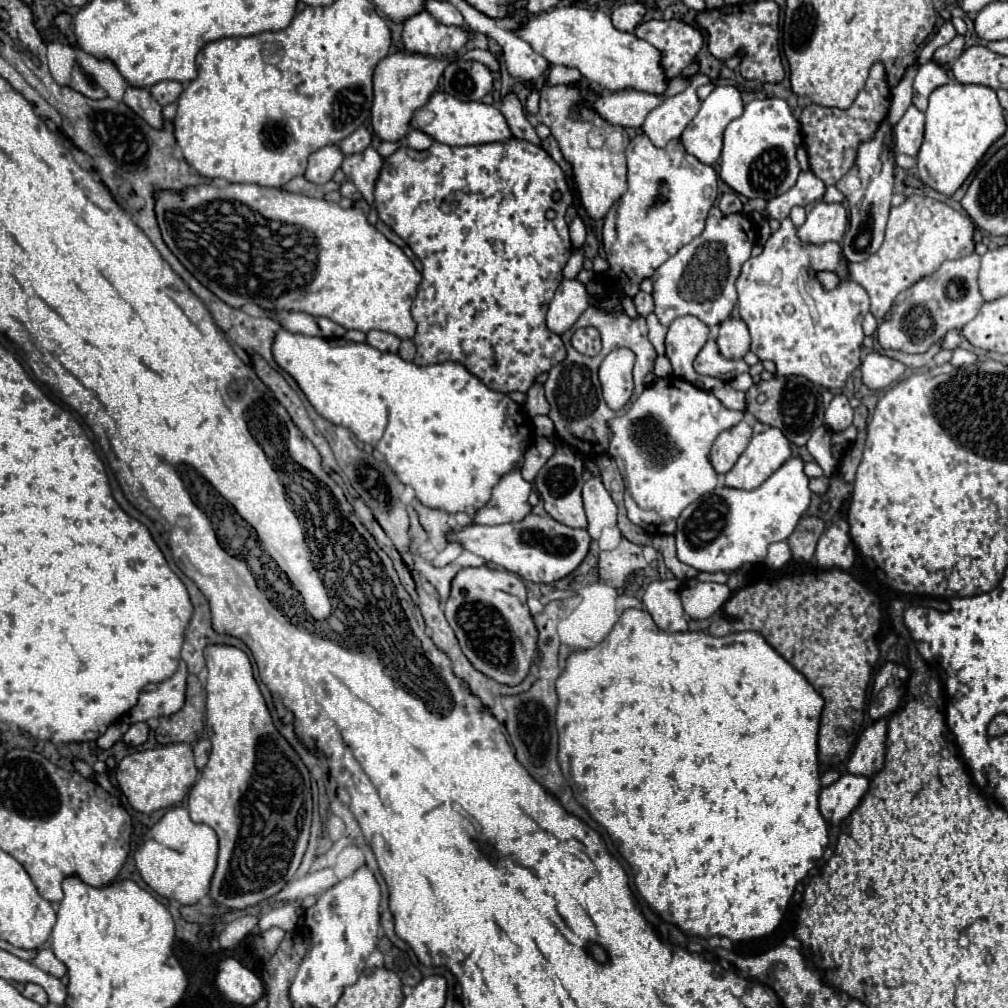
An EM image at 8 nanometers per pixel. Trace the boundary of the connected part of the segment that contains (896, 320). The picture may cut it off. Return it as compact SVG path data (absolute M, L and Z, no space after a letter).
M978 254L948 260L934 276L922 278L906 292L902 292L902 296L898 296L898 300L894 302L894 308L878 326L876 338L882 348L904 350L908 354L926 352L934 342L942 340L948 330L962 328L962 324L970 322L978 314L978 308L984 304L982 294L978 290L978 268Z

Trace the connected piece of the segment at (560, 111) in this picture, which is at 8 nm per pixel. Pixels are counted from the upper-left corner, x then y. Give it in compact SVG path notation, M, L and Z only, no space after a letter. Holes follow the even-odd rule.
M542 86L540 88L540 112L528 114L528 120L532 126L536 122L542 122L550 128L552 136L558 140L560 150L566 158L566 162L572 166L574 182L580 192L580 200L592 220L600 220L608 214L610 206L626 192L626 144L630 142L626 130L622 126L612 126L606 120L602 120L594 110L582 106L584 98L580 96L580 90L574 86ZM594 126L602 126L606 132L606 142L602 148L594 150L588 146L588 132Z

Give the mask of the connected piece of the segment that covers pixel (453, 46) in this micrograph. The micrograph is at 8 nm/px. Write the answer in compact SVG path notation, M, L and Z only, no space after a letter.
M420 12L404 22L402 42L410 54L428 54L434 58L454 56L468 40L468 28L438 24L428 12Z

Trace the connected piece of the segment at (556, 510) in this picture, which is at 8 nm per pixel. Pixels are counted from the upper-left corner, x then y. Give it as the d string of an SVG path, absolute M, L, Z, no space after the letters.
M562 444L556 454L542 466L542 470L538 472L536 476L536 488L544 500L544 506L546 506L546 512L556 520L556 522L562 522L570 528L586 528L588 522L586 522L586 514L584 514L584 508L582 508L582 496L580 496L580 490L582 490L582 468L584 468L584 462L582 462L582 454L574 448L570 448L568 444Z

